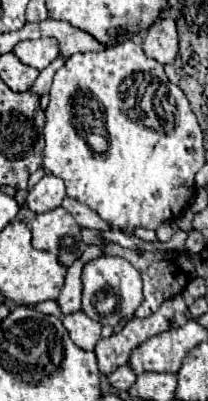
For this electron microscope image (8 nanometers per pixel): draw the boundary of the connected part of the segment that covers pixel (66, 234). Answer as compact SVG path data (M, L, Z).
M62 206L44 214L36 214L30 230L32 246L36 250L52 252L64 266L72 266L86 250L86 244L80 236L80 226Z

